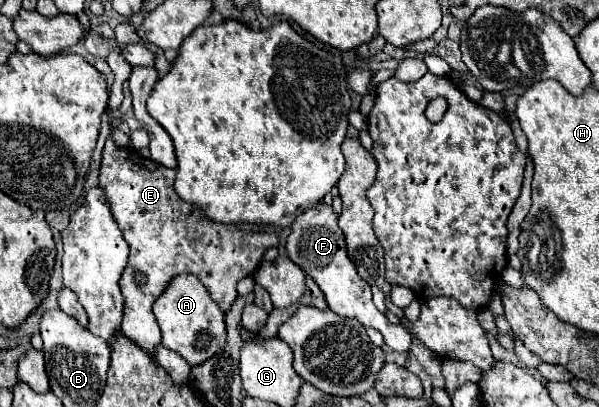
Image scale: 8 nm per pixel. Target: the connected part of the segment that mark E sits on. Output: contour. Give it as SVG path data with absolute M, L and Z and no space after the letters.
M108 137L100 163L100 187L106 193L118 229L130 245L128 267L122 273L122 293L126 295L122 333L150 355L162 343L152 303L172 277L180 273L196 275L226 313L236 299L236 283L242 277L250 277L264 261L264 253L278 245L276 233L242 231L238 225L224 225L204 217L198 207L180 199L174 191L174 179L174 169L144 159L130 147L116 147Z

